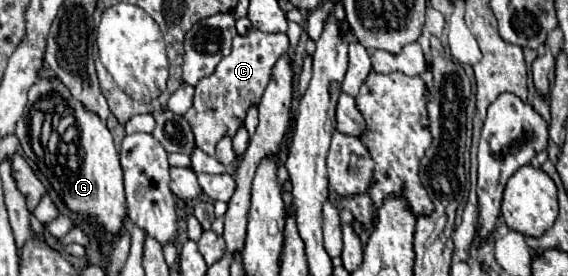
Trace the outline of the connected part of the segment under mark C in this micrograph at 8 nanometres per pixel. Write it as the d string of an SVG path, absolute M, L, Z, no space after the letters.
M251 28L249 34L237 34L233 38L231 54L219 62L211 76L199 80L199 84L195 86L193 106L183 114L195 134L197 148L213 156L215 144L221 138L231 138L239 128L243 128L249 106L259 106L259 98L263 96L267 82L271 80L271 70L275 62L285 54L289 54L289 38L281 32L267 34L257 28Z

